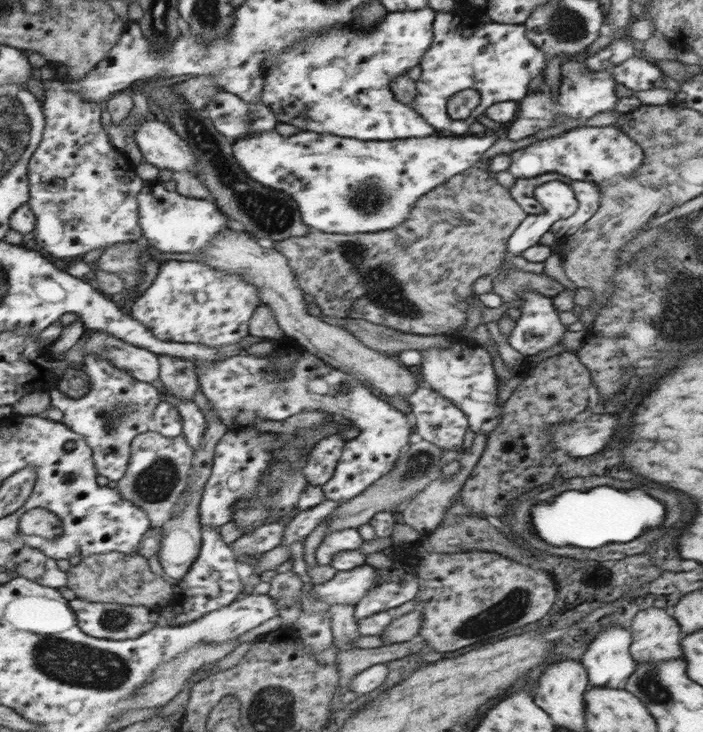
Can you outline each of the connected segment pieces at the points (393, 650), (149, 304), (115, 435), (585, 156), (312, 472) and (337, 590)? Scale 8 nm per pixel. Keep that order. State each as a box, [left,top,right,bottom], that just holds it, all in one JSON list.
[[336,641,427,694],[133,261,264,348],[52,356,164,481],[510,126,646,183],[302,432,346,486],[314,565,380,605]]

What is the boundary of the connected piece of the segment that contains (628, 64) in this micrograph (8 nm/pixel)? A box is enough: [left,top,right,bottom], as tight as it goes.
[608,55,665,92]

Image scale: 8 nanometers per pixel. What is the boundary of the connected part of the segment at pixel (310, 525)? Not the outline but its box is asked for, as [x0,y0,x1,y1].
[280,498,341,547]

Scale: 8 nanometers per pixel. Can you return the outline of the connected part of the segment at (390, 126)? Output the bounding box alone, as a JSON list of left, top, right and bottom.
[263,7,438,141]

